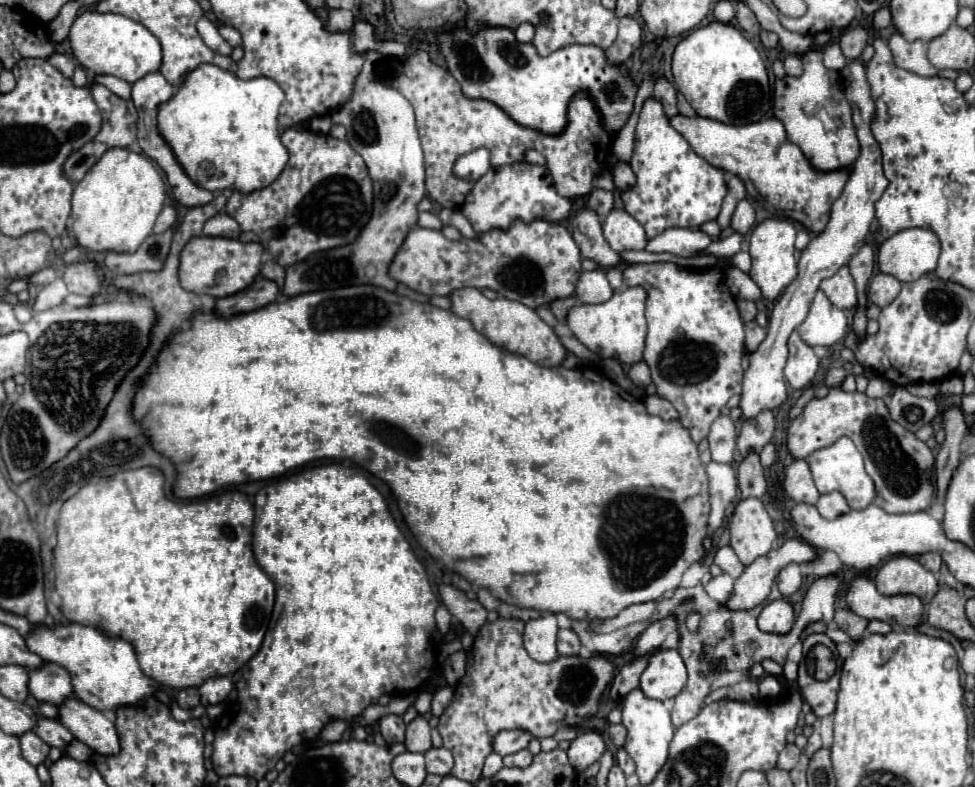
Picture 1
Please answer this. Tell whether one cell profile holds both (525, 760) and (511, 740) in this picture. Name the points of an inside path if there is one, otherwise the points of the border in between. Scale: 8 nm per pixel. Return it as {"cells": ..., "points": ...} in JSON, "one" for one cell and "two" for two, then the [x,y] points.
{"cells":"two","points":[[503,757],[506,757],[507,755],[513,753],[517,753],[517,751],[522,751],[523,749],[528,749]]}

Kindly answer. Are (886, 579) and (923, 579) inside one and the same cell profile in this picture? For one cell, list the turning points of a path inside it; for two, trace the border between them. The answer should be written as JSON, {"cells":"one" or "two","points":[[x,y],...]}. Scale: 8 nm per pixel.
{"cells":"one","points":[[918,582]]}

